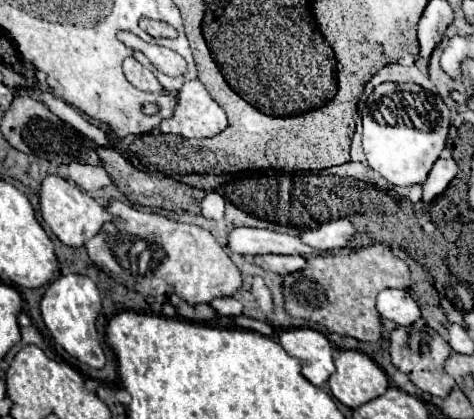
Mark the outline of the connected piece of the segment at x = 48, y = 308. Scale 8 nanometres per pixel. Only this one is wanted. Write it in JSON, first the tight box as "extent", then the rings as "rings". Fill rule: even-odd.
{"extent":[40,273,106,369],"rings":[[[76,273],[60,275],[46,289],[40,309],[42,309],[42,319],[48,331],[52,333],[54,341],[64,347],[64,351],[68,351],[72,357],[76,357],[78,361],[94,369],[104,367],[106,359],[104,359],[104,351],[98,341],[96,328],[96,318],[102,309],[102,302],[98,287],[90,277],[76,275]]]}

